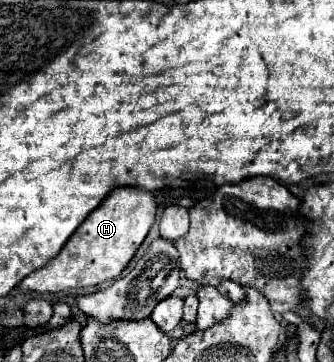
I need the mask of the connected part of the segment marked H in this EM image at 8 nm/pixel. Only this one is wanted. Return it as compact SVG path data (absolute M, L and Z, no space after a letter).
M116 188L86 220L76 228L72 238L62 246L48 266L26 276L18 290L22 292L62 292L74 288L98 286L120 276L120 272L134 258L156 218L156 200L150 192L140 188Z

